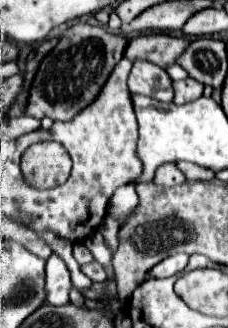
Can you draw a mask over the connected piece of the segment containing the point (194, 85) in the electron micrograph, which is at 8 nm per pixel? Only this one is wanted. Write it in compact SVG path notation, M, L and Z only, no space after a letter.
M194 78L174 82L174 104L186 104L202 96L202 84Z

